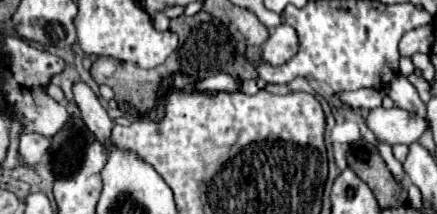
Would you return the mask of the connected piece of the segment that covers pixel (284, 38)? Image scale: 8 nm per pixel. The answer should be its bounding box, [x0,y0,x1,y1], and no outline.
[260,24,296,66]

